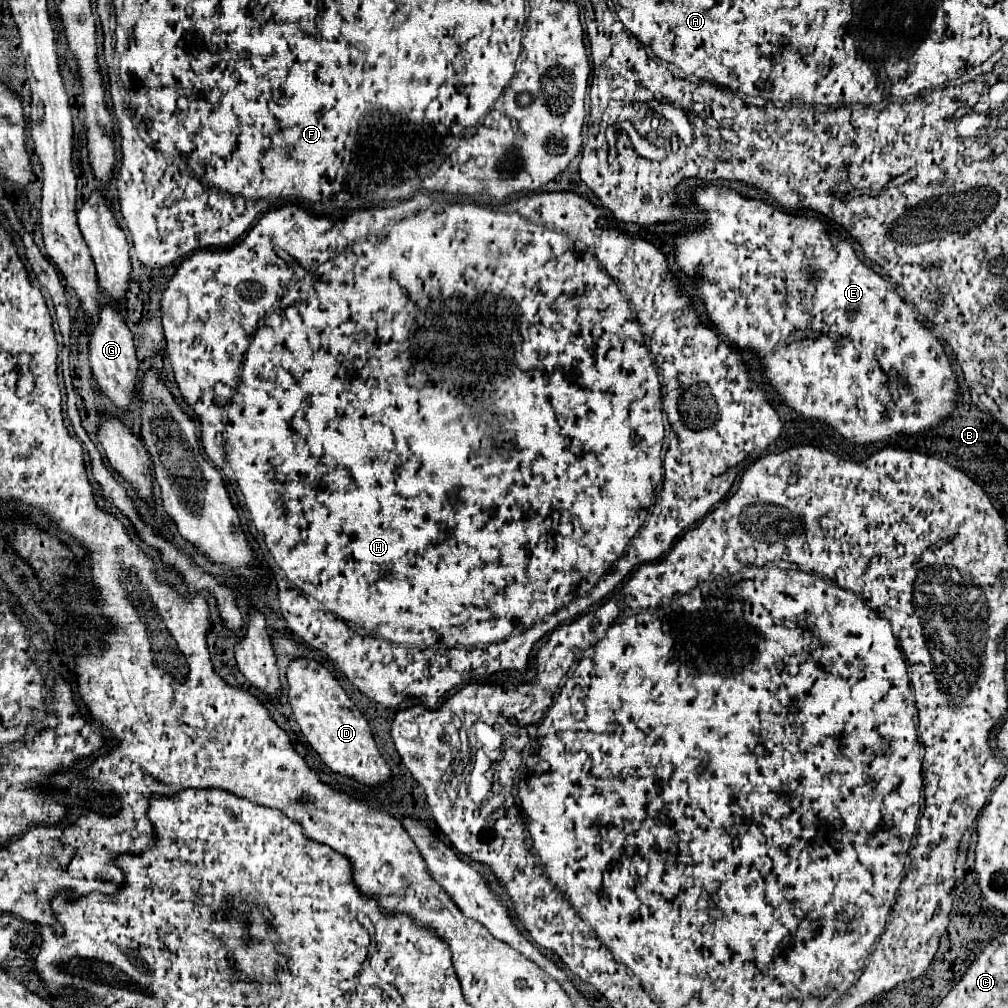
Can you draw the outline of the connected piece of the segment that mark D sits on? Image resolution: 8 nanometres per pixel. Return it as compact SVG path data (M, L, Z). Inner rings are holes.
M309 658L291 660L287 666L287 700L307 742L333 772L347 774L357 782L371 786L385 784L389 780L389 766L383 762L375 746L367 720L327 668Z

